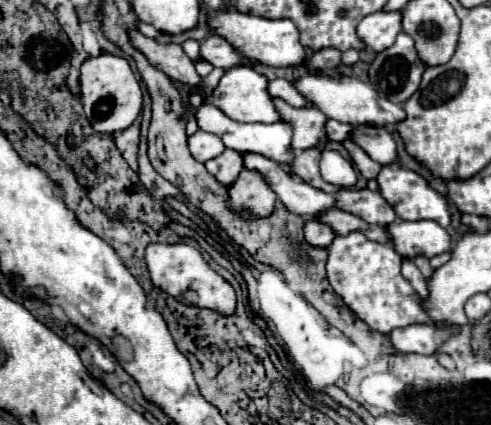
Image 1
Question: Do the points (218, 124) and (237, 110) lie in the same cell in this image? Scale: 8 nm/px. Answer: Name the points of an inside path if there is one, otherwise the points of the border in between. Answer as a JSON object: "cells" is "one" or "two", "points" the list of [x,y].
{"cells":"two","points":[[204,101],[212,104],[212,107],[218,108],[225,116],[228,116],[228,119],[235,120],[235,122],[272,124],[281,121]]}

